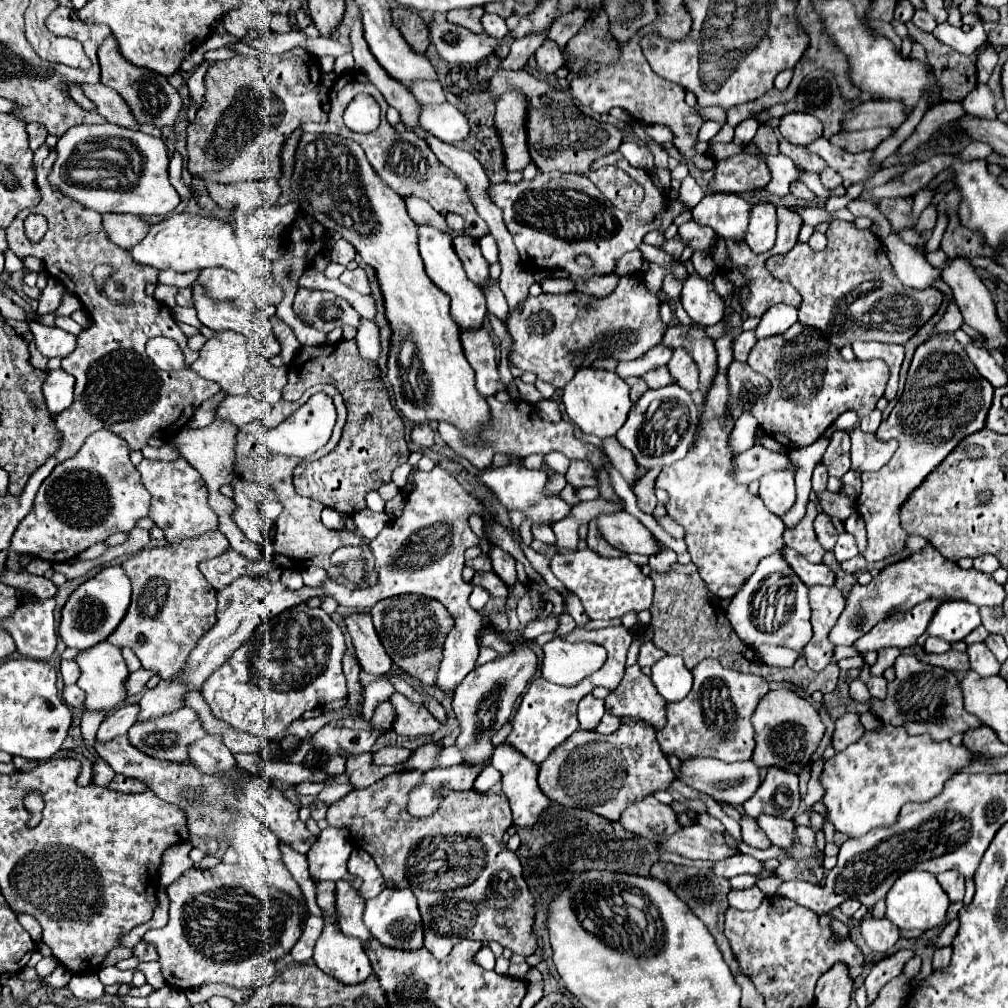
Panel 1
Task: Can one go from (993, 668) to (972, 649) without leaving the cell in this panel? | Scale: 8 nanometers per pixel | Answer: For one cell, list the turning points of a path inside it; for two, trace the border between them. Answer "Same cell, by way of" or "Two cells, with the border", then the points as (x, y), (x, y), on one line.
Same cell, by way of (981, 655)

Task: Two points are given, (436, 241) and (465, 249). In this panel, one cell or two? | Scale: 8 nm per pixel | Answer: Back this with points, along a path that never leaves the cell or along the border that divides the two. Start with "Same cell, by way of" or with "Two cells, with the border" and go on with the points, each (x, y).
Two cells, with the border (452, 234), (455, 254), (461, 260), (469, 280), (473, 281), (478, 287), (482, 287)

